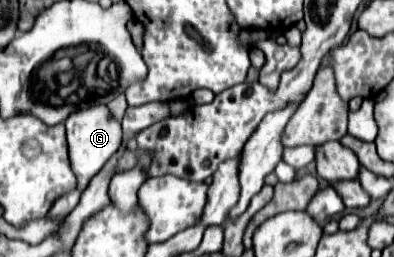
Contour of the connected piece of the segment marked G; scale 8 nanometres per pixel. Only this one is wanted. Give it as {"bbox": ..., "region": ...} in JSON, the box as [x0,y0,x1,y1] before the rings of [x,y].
{"bbox":[48,106,122,218],"region":[[[92,106],[92,108],[84,108],[82,112],[74,112],[66,120],[66,134],[68,134],[68,148],[70,148],[70,164],[72,164],[72,170],[76,174],[76,188],[70,190],[68,194],[60,196],[54,202],[54,206],[48,212],[50,218],[66,216],[74,210],[74,206],[78,204],[80,194],[84,192],[88,182],[104,168],[104,164],[120,150],[120,144],[122,144],[120,122],[110,116],[106,106]]]}

